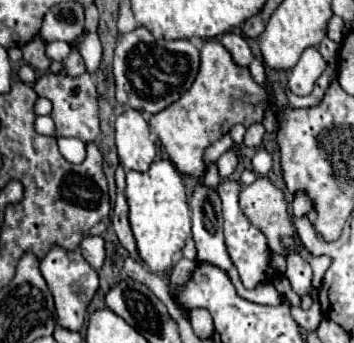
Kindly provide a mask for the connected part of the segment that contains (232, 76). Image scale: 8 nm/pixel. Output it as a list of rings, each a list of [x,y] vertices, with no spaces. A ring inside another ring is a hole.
[[[207,40],[201,48],[201,68],[193,86],[175,104],[167,106],[163,112],[153,114],[149,126],[163,142],[171,162],[177,166],[179,172],[201,176],[205,172],[205,164],[201,160],[203,150],[219,140],[223,134],[227,134],[227,130],[237,122],[263,122],[267,106],[267,86],[257,84],[247,66],[235,64],[231,54],[217,40]]]

